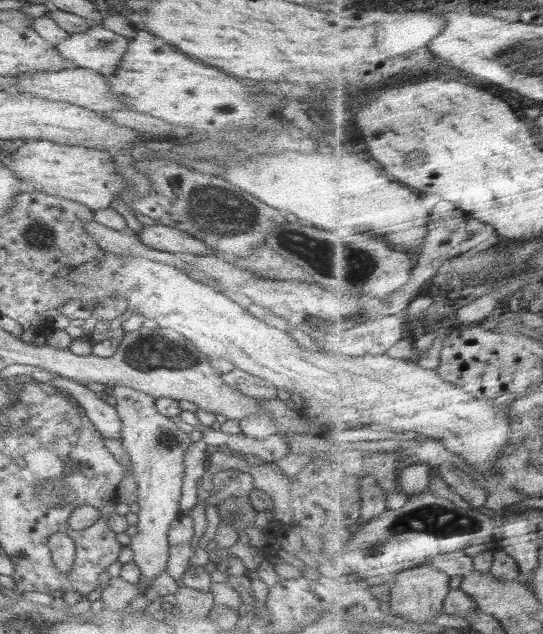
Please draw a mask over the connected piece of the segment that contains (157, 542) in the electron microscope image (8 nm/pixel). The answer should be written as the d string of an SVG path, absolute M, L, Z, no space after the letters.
M120 385L110 387L108 393L116 398L115 410L122 422L120 438L138 483L138 533L131 537L128 546L132 549L133 561L141 570L140 579L150 584L167 570L170 547L167 534L172 521L181 515L180 500L185 473L183 456L193 442L179 424L156 411L152 396Z

